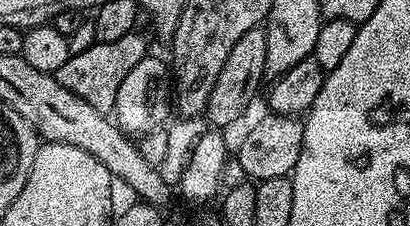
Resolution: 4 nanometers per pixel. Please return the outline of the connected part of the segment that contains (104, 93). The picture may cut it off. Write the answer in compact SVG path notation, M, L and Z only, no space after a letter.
M134 30L131 34L123 34L119 42L98 42L83 50L83 54L71 54L63 66L56 72L57 81L71 94L83 98L83 102L91 102L95 110L109 114L115 106L115 94L119 94L119 85L123 78L147 54L145 40L140 31Z

